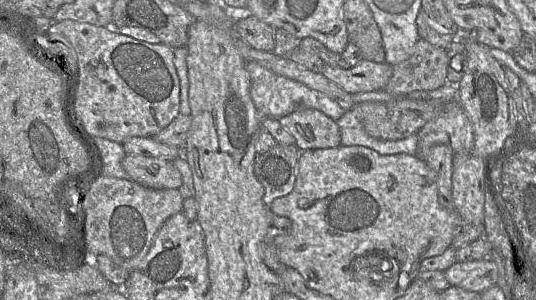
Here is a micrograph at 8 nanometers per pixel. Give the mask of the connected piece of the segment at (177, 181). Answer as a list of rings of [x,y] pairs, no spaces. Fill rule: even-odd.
[[[127,154],[122,167],[130,180],[151,189],[179,189],[183,180],[173,161]]]

